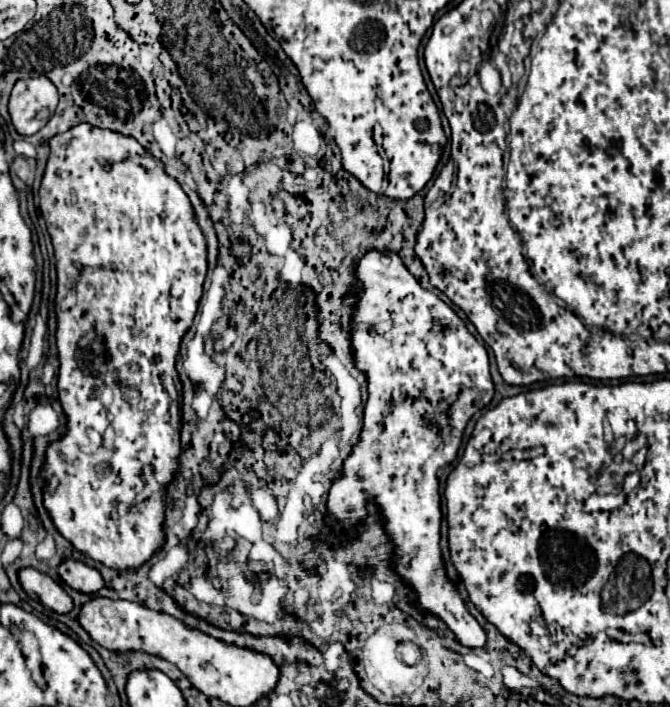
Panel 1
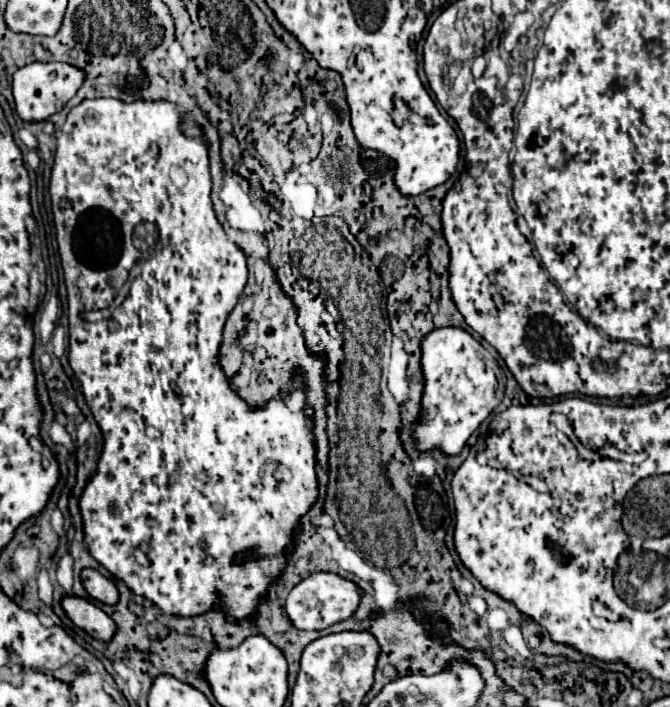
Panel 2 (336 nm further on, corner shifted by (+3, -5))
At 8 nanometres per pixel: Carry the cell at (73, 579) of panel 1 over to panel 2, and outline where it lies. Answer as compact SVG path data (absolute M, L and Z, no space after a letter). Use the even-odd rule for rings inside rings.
M82 569L80 577L82 577L82 585L90 597L94 597L96 601L106 603L106 605L118 603L116 585L110 579L106 579L102 573L98 573L96 569Z

